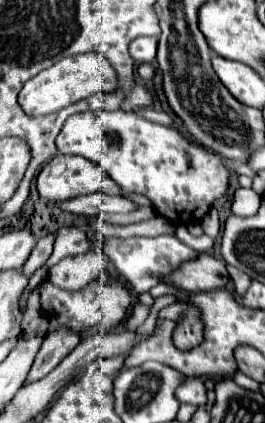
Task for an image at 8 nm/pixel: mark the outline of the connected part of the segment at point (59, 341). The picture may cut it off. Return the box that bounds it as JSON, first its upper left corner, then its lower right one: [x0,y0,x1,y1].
[28,326,80,382]

